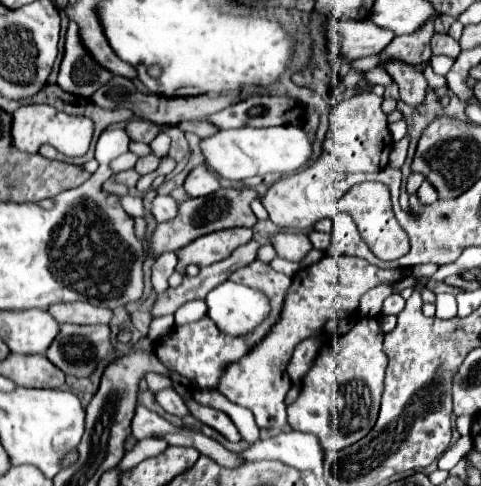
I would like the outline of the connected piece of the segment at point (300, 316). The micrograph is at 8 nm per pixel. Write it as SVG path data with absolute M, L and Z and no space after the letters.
M325 254L323 260L319 260L317 264L301 268L297 276L293 276L289 294L285 298L285 310L281 310L281 318L277 320L277 326L273 326L273 330L269 332L269 338L265 338L265 342L261 342L257 350L245 354L241 362L233 362L233 366L229 366L229 370L221 376L217 392L221 392L233 404L251 410L259 428L285 426L287 424L285 394L291 388L287 365L293 356L295 346L301 340L309 338L311 334L321 332L329 318L349 316L357 308L365 292L369 292L371 288L389 278L391 278L389 270L377 268L367 260L355 256L333 258Z

